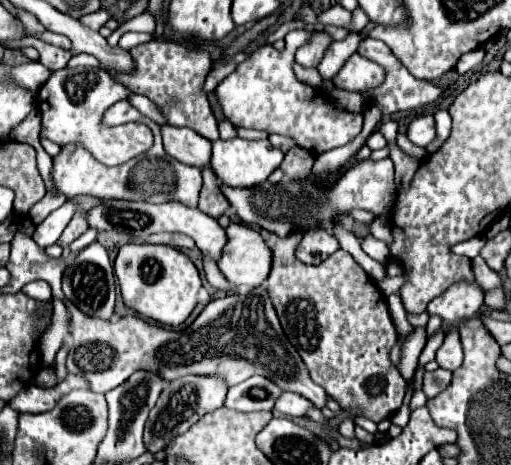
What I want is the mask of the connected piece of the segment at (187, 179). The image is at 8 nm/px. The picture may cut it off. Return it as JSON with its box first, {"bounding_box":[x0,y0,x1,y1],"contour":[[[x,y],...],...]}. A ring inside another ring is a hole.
{"bounding_box":[53,100,201,208],"contour":[[[121,100],[113,104],[105,116],[103,122],[107,126],[124,125],[129,122],[145,122],[153,134],[155,134],[155,144],[145,152],[145,156],[133,158],[121,166],[107,168],[101,162],[97,162],[85,148],[77,144],[67,144],[61,148],[61,154],[53,158],[53,182],[55,188],[65,194],[67,198],[73,198],[77,194],[93,194],[101,200],[149,200],[149,202],[169,202],[177,200],[185,206],[195,208],[199,200],[199,190],[201,190],[201,170],[193,166],[185,166],[177,160],[173,160],[165,150],[161,142],[161,126],[143,116],[129,100]]]}

